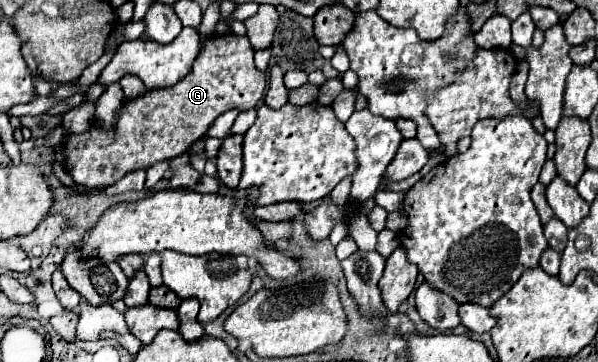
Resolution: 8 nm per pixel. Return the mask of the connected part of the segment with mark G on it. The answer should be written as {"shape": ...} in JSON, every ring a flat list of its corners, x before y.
{"shape":[[234,33,210,35,204,41,190,73,184,79,180,79,176,85,164,87,164,89,152,89,152,91,146,91,134,99,126,99,122,103,122,107,116,111,116,117,114,117,114,123,110,129,104,129,102,125,92,121,84,133,80,133,80,135,68,133,64,139,64,155,66,155,68,175,74,179,76,185,94,189,94,187,112,185,112,183,120,181,124,175,138,171,138,169,146,169,146,167,154,165,156,161,174,159,174,157,186,153,192,143,202,139,206,135,208,127,214,123,214,119,218,115,222,115,224,111,254,109,254,105,258,103,258,99,264,93,264,87,266,87,264,73,258,71,254,65,254,49,250,49,250,41,246,35,234,35]]}

